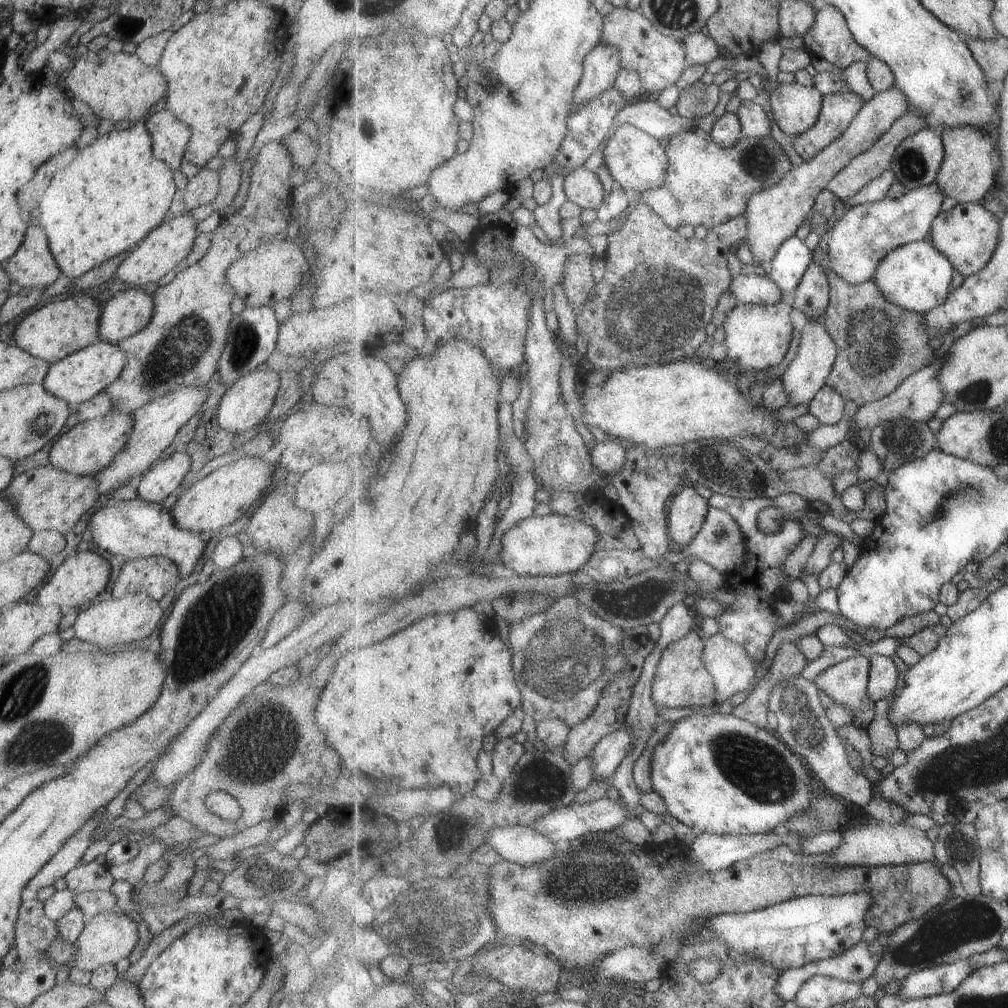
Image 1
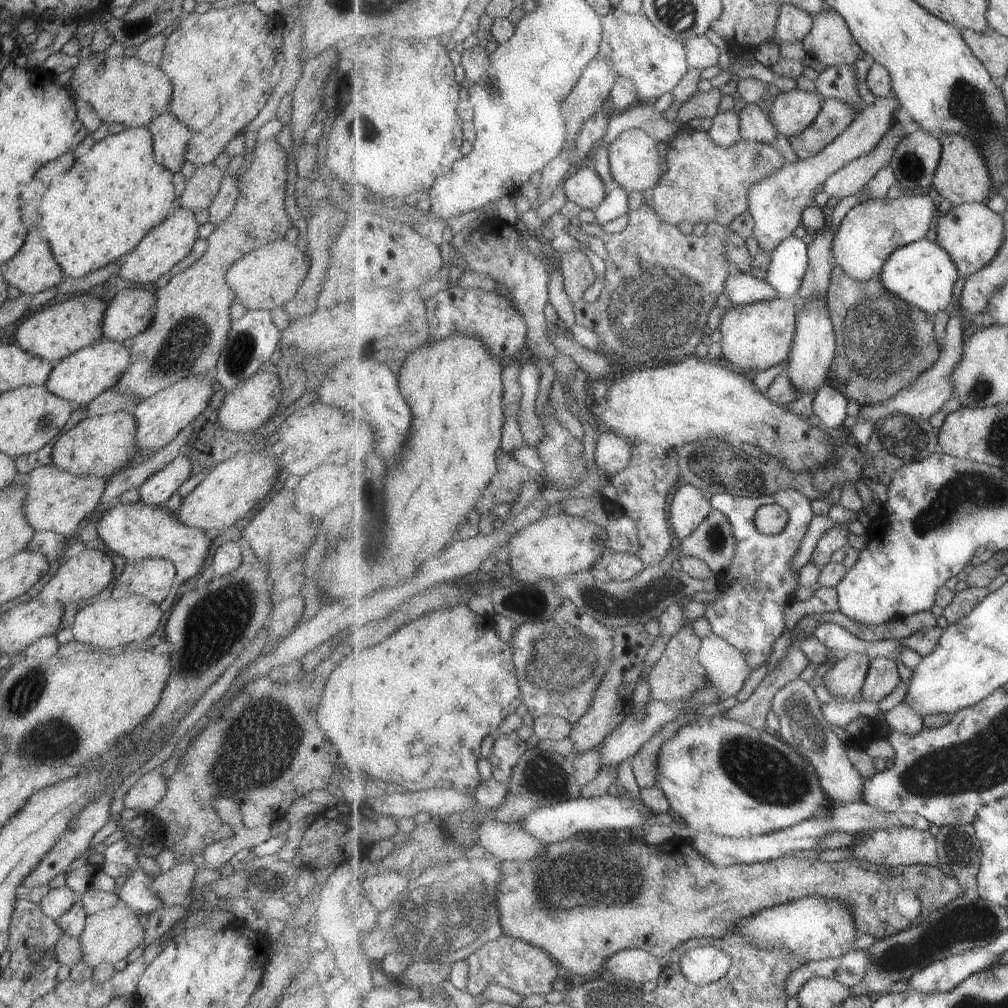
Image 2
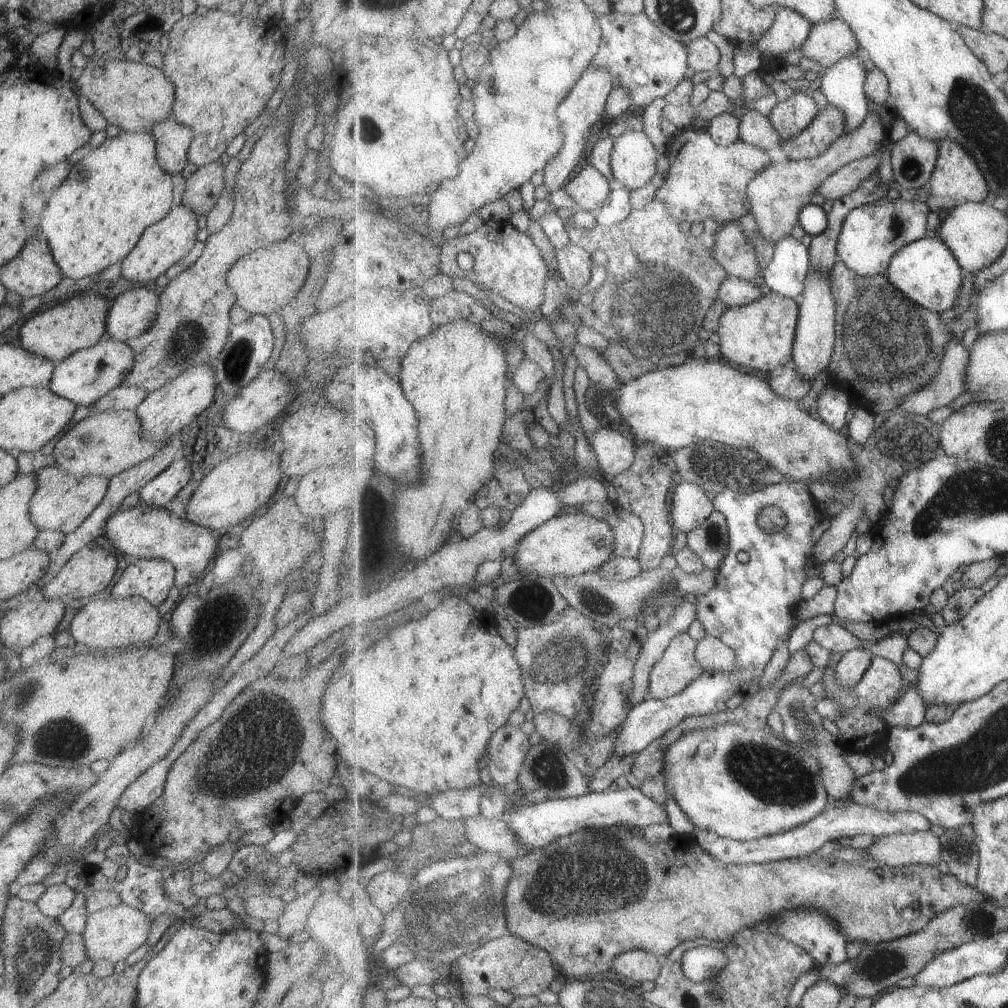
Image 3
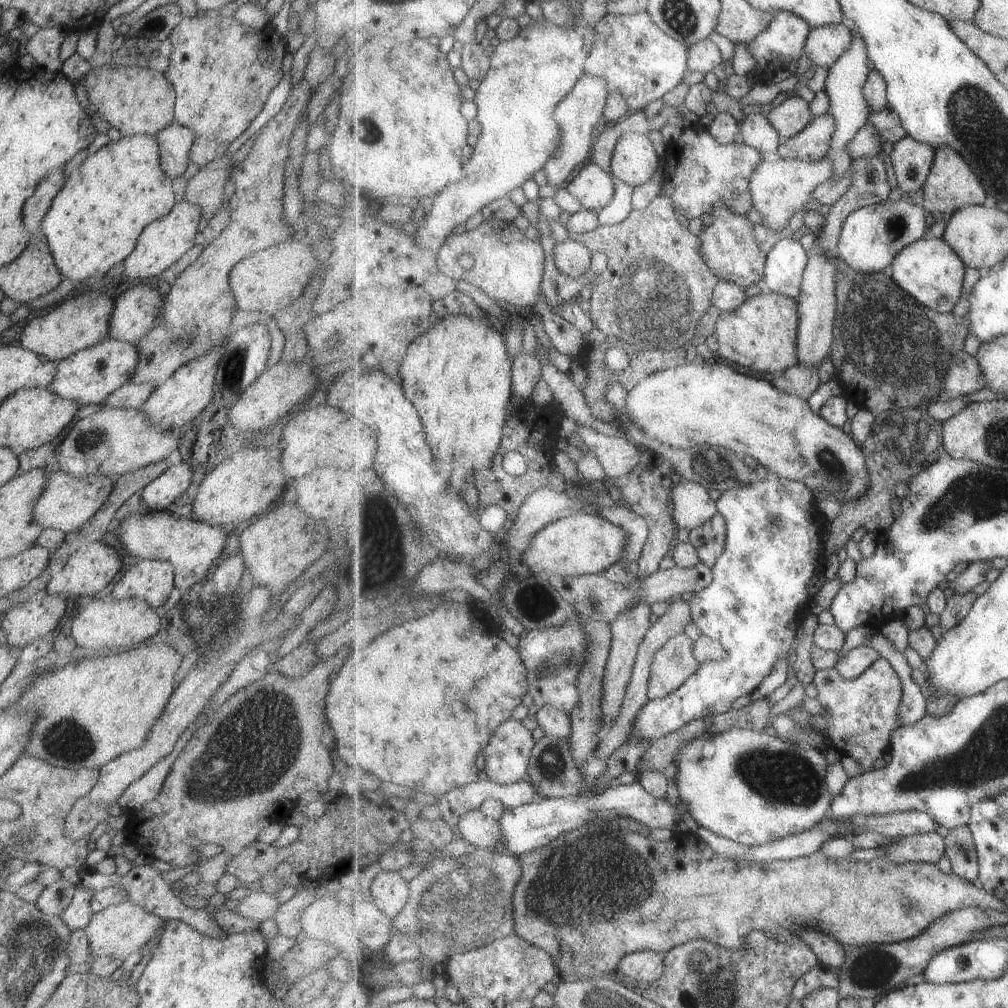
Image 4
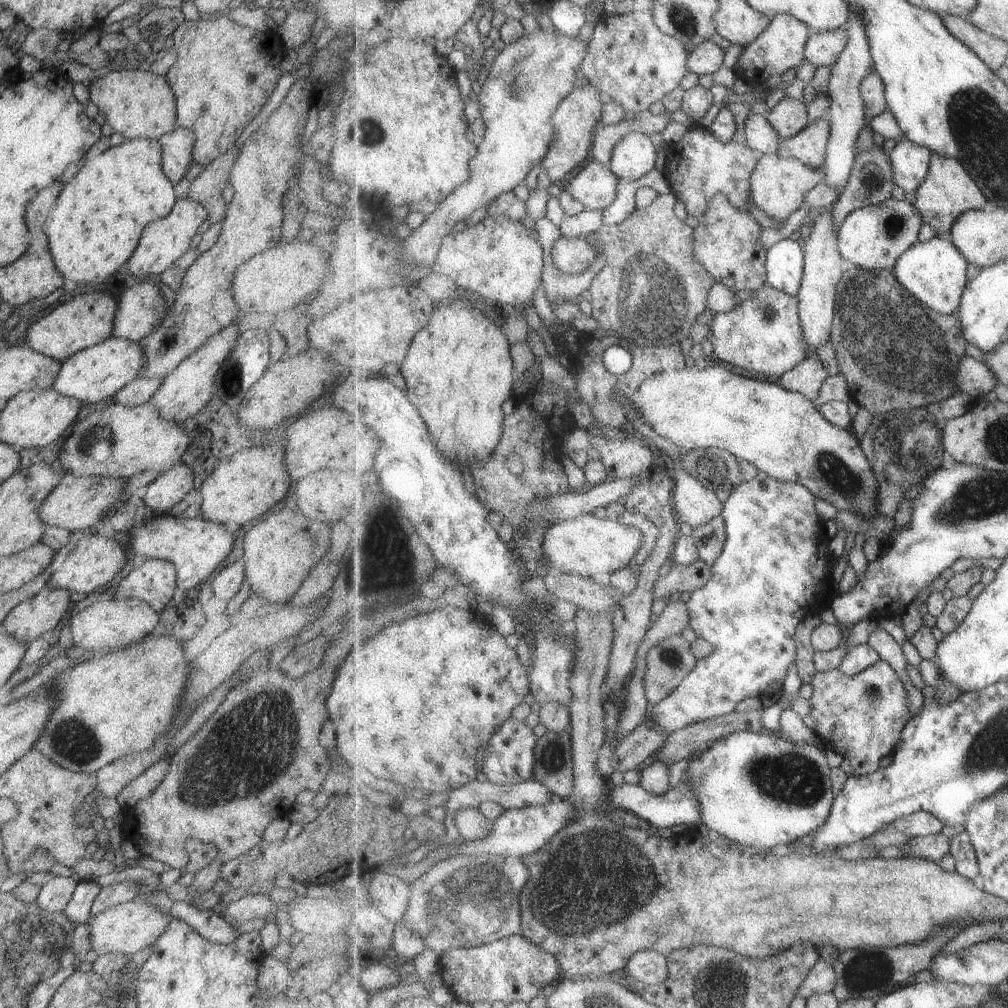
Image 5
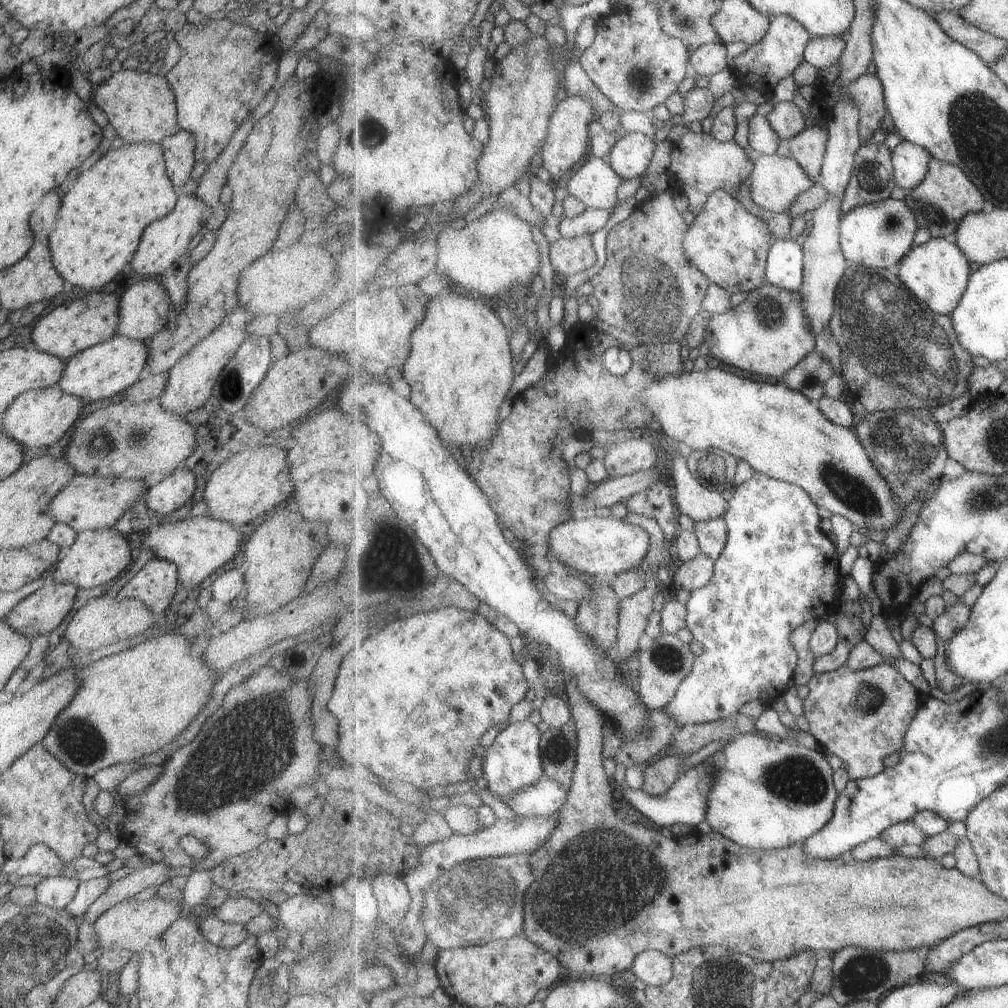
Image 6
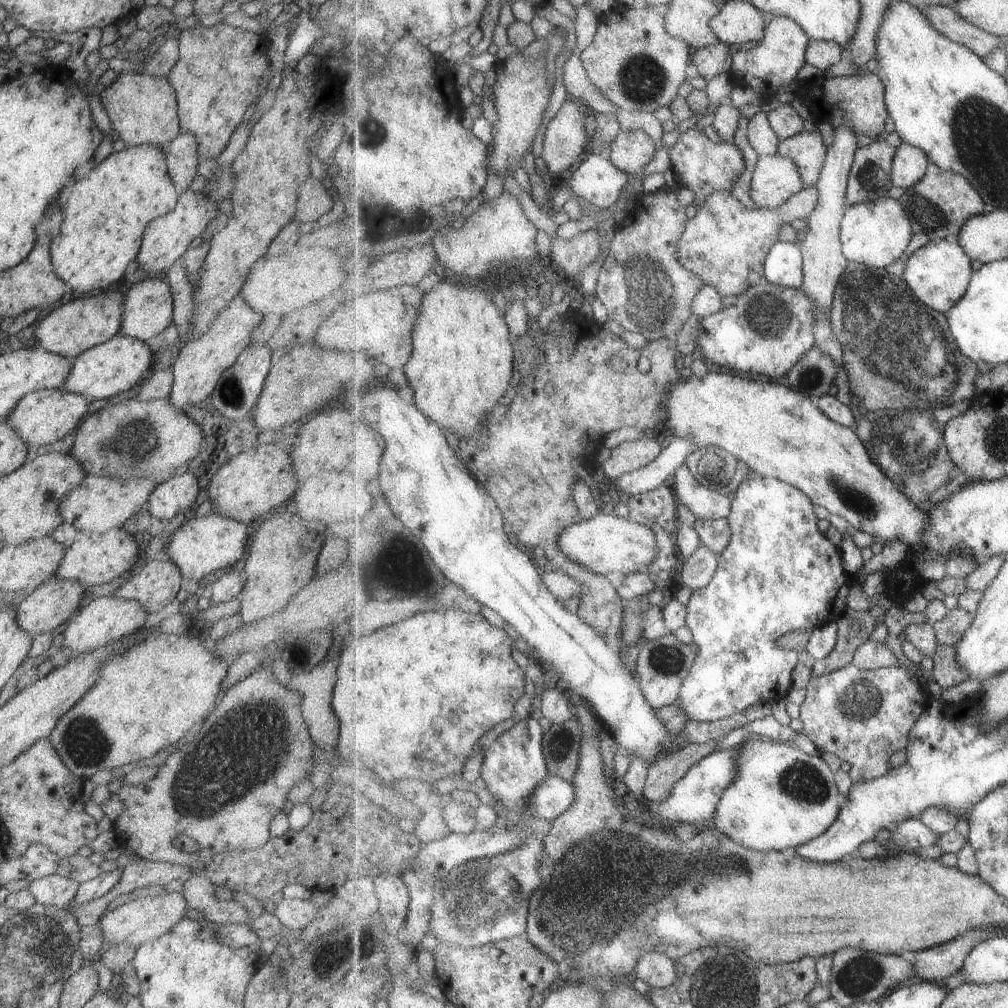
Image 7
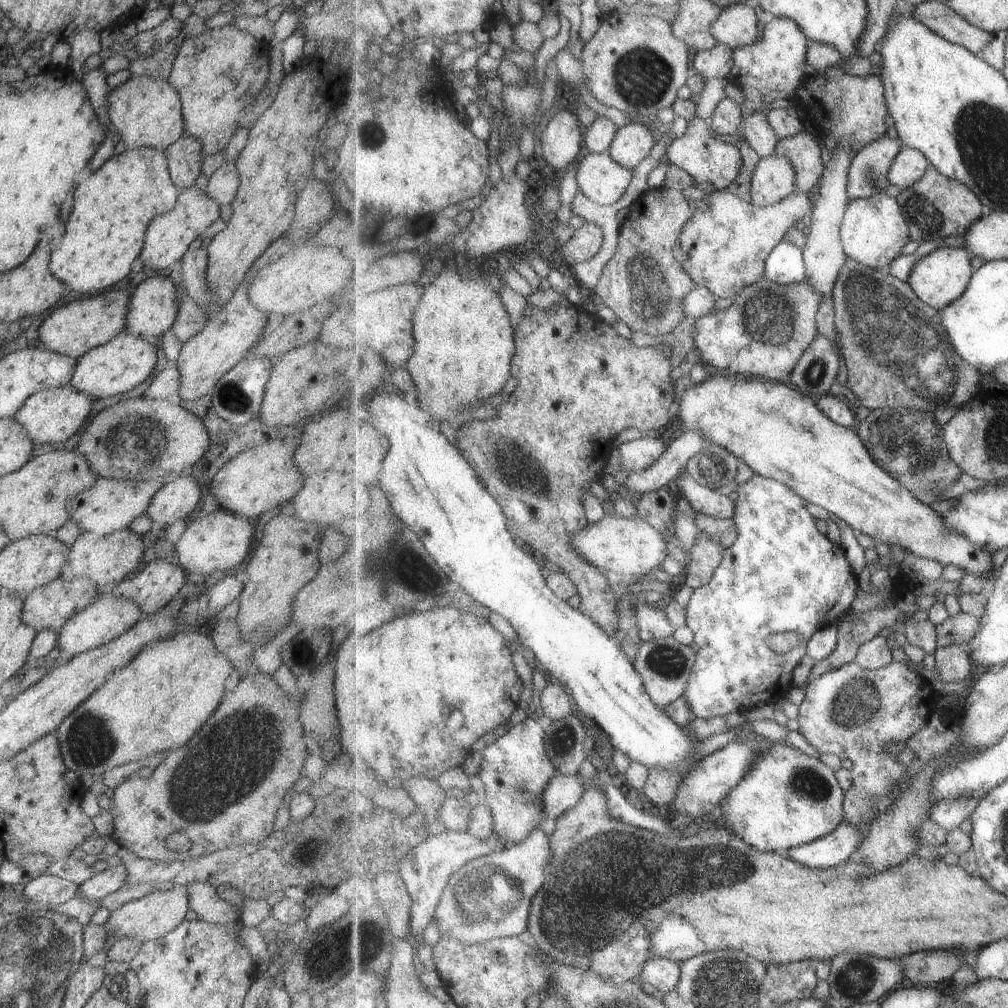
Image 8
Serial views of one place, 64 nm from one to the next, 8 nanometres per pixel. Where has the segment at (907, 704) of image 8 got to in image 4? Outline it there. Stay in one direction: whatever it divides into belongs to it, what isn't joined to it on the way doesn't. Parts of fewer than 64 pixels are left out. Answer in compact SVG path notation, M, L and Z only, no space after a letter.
M882 656L858 680L848 680L838 668L832 668L818 670L814 682L819 689L818 699L826 706L824 717L829 724L828 730L821 735L842 755L852 756L864 770L872 770L878 758L893 750L892 738L904 725L899 710L904 700L905 683L899 670Z

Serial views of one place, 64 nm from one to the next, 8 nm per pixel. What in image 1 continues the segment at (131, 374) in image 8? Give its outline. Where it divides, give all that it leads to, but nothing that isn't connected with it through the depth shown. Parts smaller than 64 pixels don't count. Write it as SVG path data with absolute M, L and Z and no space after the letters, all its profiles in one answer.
M98 341L52 364L42 385L46 391L68 402L71 407L79 406L106 391L120 377L126 362L127 357L117 344Z

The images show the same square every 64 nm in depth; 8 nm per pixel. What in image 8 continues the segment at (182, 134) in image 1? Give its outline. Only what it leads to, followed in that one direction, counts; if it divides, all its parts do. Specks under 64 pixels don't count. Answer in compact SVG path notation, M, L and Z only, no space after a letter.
M185 133L165 150L171 179L179 190L195 185L204 156L200 139Z

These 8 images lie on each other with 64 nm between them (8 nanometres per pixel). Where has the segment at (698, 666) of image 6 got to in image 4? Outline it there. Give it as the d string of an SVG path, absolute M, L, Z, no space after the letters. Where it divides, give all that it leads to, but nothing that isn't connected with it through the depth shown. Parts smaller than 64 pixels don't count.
M769 475L748 488L724 491L718 504L720 513L727 518L728 546L713 568L716 578L714 584L695 594L691 604L694 622L700 626L704 635L720 640L726 646L728 656L722 660L704 662L702 668L674 694L663 699L650 700L642 708L628 740L646 738L652 743L680 730L692 720L732 710L734 702L744 696L756 695L757 688L774 672L776 664L784 656L790 656L801 621L814 606L815 596L810 592L811 582L816 574L825 571L828 562L828 557L824 554L826 542L823 536L827 532L823 528L825 519L818 508L815 491L804 482Z

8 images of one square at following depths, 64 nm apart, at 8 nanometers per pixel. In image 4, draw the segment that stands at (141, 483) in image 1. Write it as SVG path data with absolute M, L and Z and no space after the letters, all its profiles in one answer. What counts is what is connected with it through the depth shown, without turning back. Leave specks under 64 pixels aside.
M179 462L167 468L141 490L143 507L150 511L168 510L192 484L192 468Z

